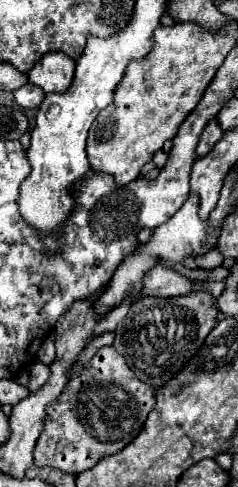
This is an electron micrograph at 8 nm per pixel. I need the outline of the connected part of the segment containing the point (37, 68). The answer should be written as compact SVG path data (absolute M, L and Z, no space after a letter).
M60 51L46 53L34 67L28 71L28 81L42 87L44 93L64 93L74 77L74 61Z

